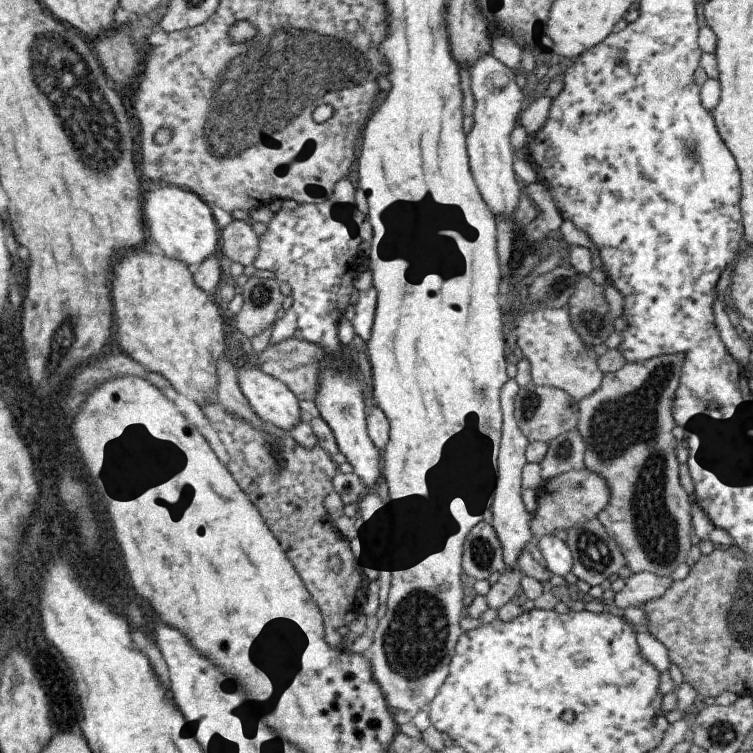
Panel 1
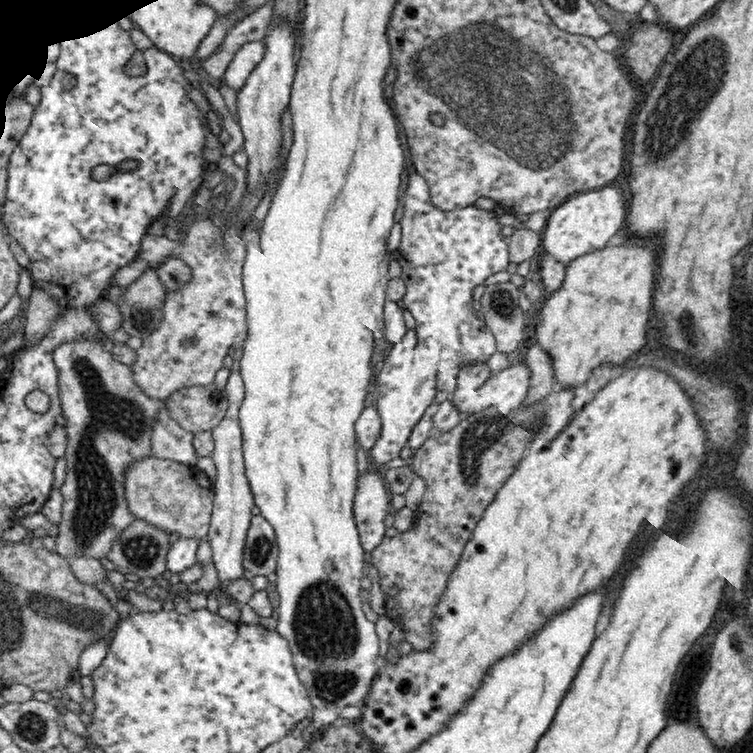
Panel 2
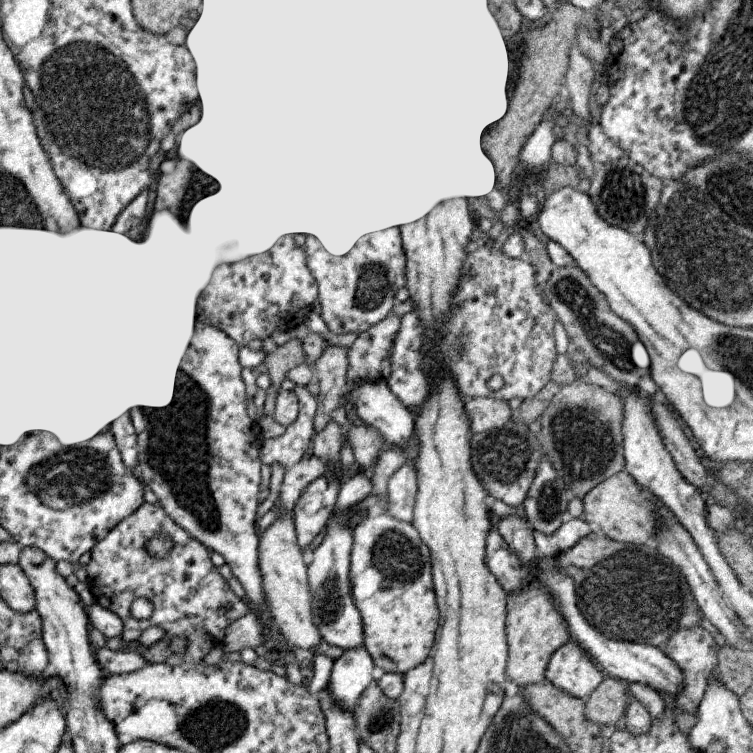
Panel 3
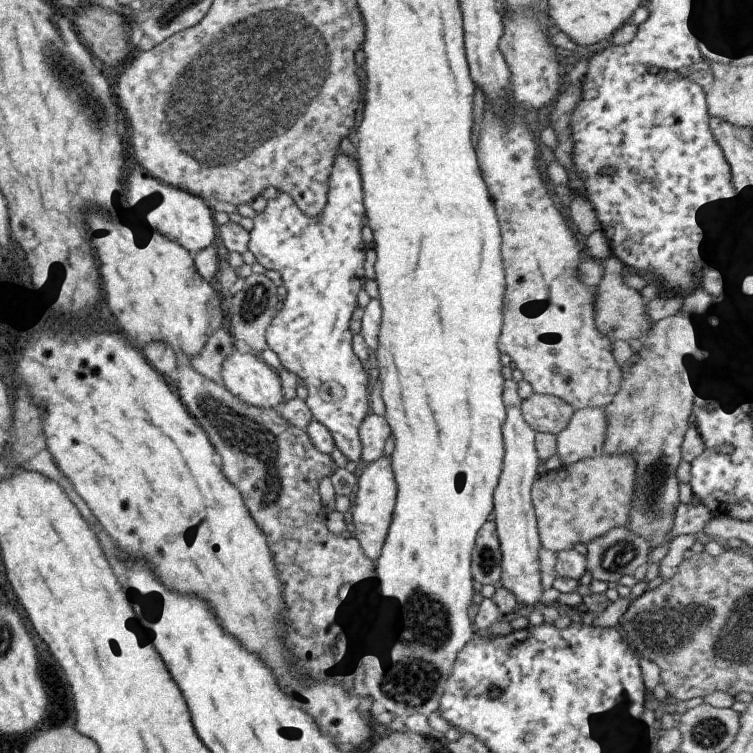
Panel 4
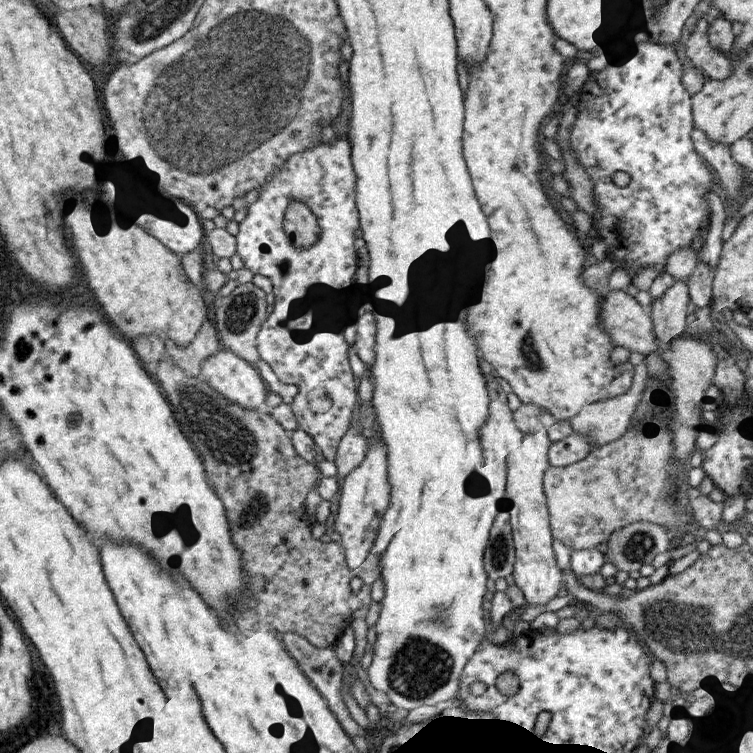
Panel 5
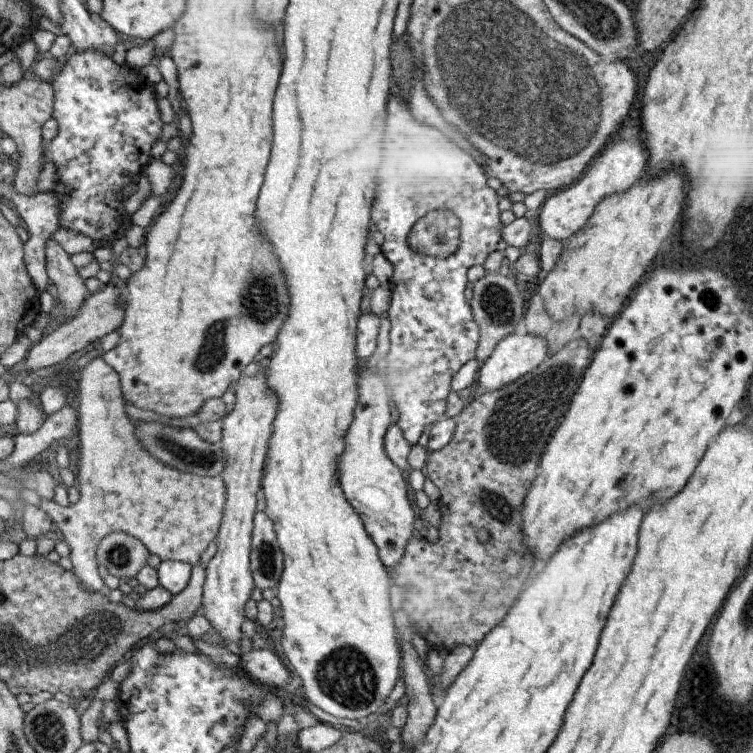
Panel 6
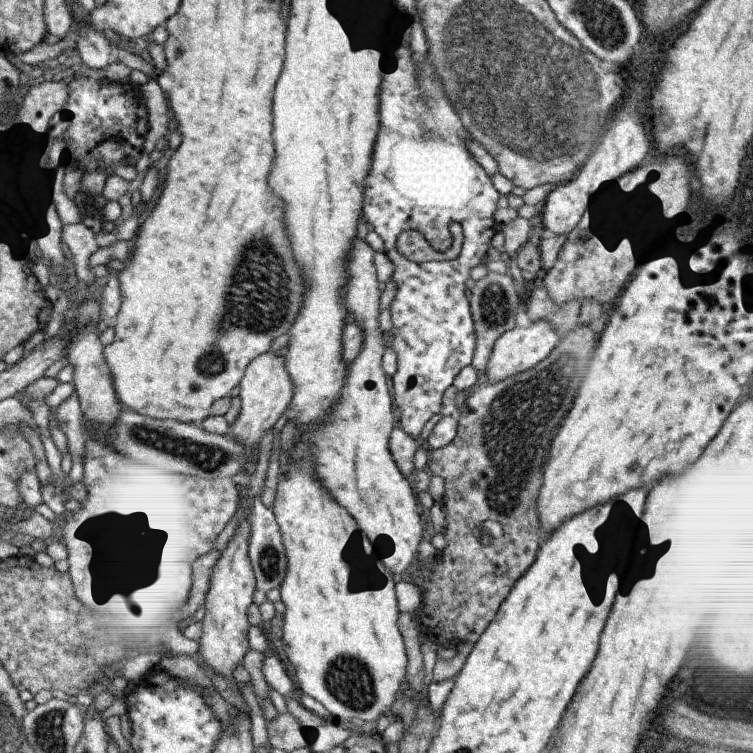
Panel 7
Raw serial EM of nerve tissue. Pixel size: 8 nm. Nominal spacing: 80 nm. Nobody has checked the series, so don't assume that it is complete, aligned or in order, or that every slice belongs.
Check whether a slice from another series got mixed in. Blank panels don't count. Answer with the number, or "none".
3

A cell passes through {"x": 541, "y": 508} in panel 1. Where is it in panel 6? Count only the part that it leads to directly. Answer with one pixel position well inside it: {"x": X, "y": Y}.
{"x": 122, "y": 487}

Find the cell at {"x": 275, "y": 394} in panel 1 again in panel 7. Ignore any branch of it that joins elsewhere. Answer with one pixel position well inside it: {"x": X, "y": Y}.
{"x": 516, "y": 351}

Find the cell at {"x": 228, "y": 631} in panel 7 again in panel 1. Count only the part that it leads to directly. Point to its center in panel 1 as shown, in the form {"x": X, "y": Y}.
{"x": 511, "y": 523}

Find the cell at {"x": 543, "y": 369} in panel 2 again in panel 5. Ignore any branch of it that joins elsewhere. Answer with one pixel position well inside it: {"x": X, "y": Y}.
{"x": 205, "y": 344}

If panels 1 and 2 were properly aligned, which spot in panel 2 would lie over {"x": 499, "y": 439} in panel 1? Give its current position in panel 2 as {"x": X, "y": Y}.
{"x": 246, "y": 434}

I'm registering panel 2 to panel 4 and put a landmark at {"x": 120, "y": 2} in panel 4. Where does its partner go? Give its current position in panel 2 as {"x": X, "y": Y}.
{"x": 639, "y": 7}

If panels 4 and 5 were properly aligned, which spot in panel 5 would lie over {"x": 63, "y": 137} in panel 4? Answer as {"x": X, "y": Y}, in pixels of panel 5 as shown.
{"x": 51, "y": 145}

